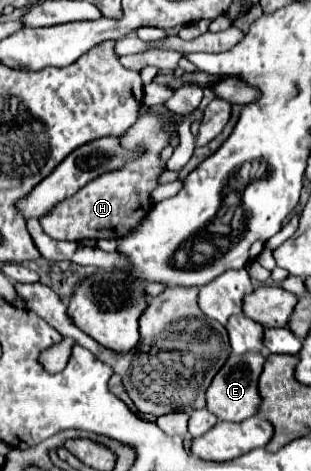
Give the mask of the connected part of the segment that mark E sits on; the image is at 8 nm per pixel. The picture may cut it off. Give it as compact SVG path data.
M245 353L245 355L231 355L223 369L215 375L211 387L207 389L207 409L219 421L243 421L259 413L261 395L257 389L257 381L263 369L265 357L261 353Z

